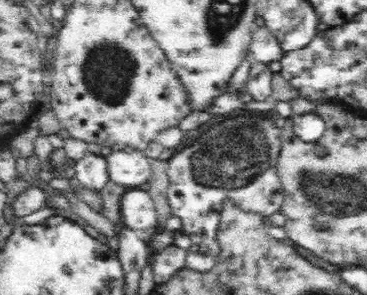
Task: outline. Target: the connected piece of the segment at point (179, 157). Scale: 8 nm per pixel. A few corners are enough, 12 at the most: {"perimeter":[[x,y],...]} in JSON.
{"perimeter":[[236,116],[168,160],[169,209],[208,254],[224,203],[280,212],[274,119]]}

